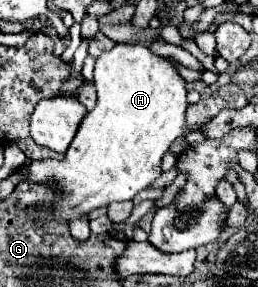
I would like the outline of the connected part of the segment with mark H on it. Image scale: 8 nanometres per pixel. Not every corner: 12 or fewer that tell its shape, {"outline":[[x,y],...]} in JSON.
{"outline":[[147,45],[95,63],[65,159],[63,219],[131,201],[187,131],[187,81]]}

